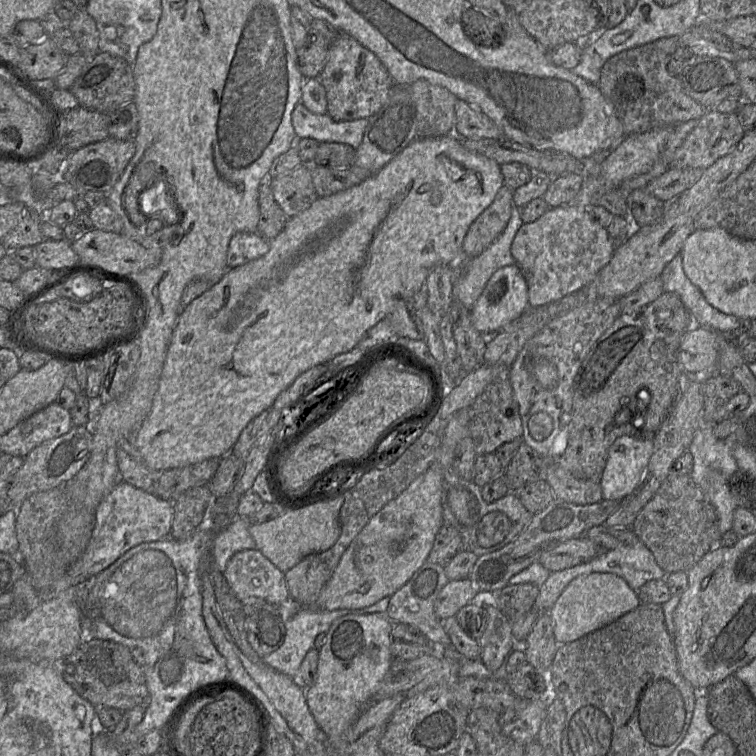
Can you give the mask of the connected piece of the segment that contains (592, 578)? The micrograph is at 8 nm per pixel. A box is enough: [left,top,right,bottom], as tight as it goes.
[548,573,641,644]

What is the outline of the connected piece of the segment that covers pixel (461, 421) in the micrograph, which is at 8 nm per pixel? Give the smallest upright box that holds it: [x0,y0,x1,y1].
[276,408,469,623]

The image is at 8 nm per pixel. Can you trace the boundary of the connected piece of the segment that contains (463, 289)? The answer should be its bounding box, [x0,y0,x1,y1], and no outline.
[453,199,523,310]

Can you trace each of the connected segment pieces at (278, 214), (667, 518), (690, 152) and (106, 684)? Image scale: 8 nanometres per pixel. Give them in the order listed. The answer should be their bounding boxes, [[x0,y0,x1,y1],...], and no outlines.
[[257,181,289,241],[631,472,721,573],[670,109,745,170],[61,639,148,712]]

